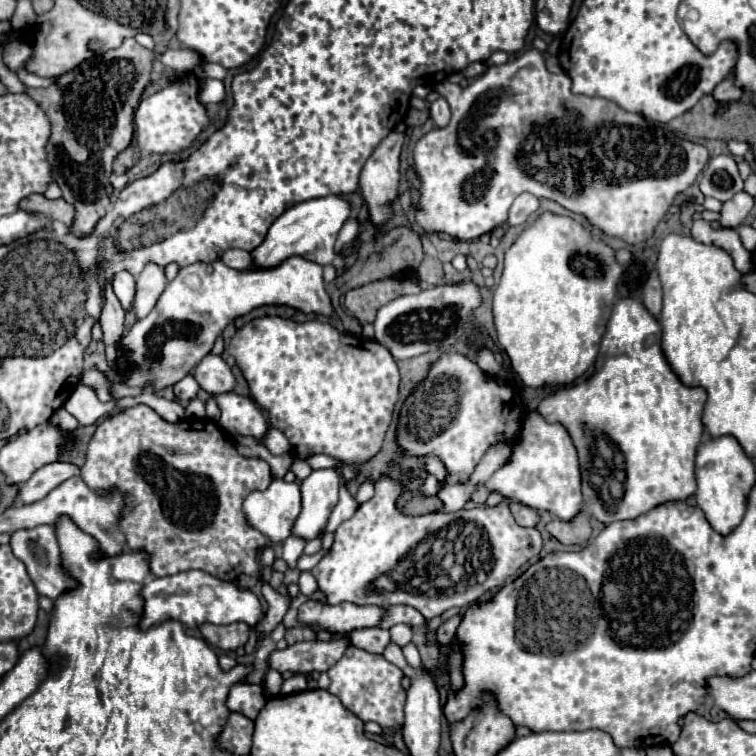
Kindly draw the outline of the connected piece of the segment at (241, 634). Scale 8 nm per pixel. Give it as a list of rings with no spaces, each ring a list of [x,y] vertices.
[[[234,622],[234,624],[226,624],[226,626],[214,626],[214,624],[200,626],[204,640],[222,650],[236,650],[236,648],[244,646],[248,640],[248,630],[250,630],[250,626],[244,622]]]

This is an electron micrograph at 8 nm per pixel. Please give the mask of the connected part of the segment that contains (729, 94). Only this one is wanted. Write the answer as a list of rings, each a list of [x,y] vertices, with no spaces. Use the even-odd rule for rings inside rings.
[[[724,80],[724,82],[720,82],[720,84],[712,90],[712,98],[718,100],[718,102],[724,102],[724,100],[734,102],[734,100],[738,100],[740,96],[742,96],[742,90],[738,90],[738,88],[732,84],[732,80]]]

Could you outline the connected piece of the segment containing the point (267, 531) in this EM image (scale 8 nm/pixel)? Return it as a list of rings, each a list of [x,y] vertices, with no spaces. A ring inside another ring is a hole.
[[[282,478],[272,480],[272,484],[262,492],[252,492],[244,502],[248,522],[272,542],[284,542],[292,534],[300,510],[298,482],[284,482]]]

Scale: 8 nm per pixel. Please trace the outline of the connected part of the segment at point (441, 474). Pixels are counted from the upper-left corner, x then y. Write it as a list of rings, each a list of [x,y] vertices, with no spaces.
[[[432,456],[432,458],[428,458],[428,460],[424,462],[424,466],[426,466],[426,470],[428,470],[430,474],[434,474],[440,482],[444,482],[444,480],[448,478],[448,470],[446,470],[446,466],[444,466],[444,462],[442,462],[440,458]]]

